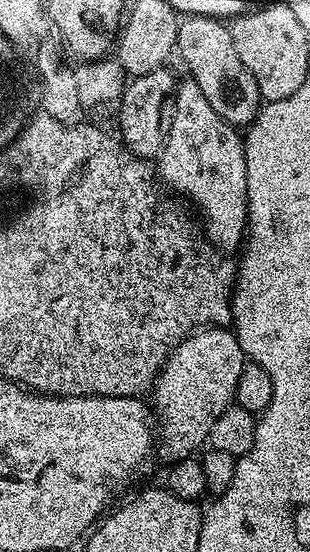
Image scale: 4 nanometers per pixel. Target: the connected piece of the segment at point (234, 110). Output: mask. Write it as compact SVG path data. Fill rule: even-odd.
M182 17L178 22L176 53L177 56L182 56L182 61L190 72L187 73L189 80L194 81L196 87L200 87L201 93L208 98L208 103L216 110L216 115L220 115L220 119L235 127L246 127L258 116L260 98L256 79L252 79L248 67L244 67L244 62L240 60L236 43L232 43L232 31L225 20L216 17Z

